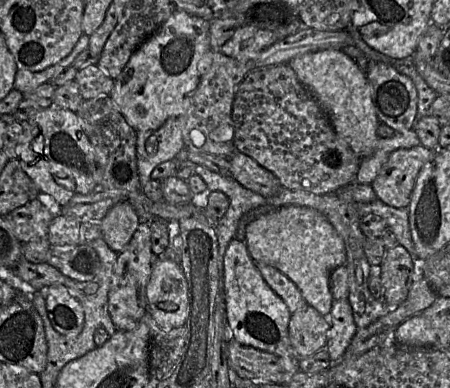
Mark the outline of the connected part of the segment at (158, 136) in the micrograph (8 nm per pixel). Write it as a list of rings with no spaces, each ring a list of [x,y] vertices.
[[[184,115],[171,117],[158,129],[137,131],[137,166],[143,186],[151,180],[153,169],[160,163],[172,160],[184,148]]]

